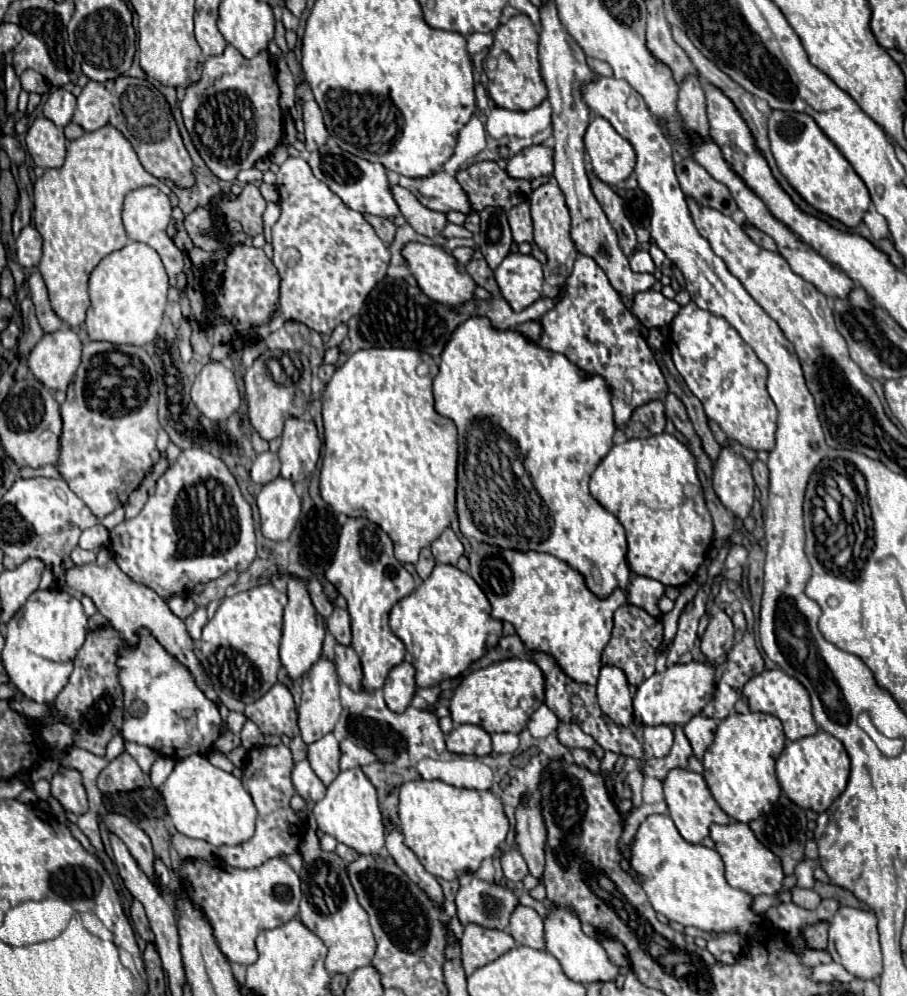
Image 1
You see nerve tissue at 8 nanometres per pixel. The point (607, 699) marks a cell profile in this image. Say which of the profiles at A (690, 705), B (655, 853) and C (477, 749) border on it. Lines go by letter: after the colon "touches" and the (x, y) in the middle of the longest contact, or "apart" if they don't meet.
A: touches (633, 708)
B: apart
C: apart

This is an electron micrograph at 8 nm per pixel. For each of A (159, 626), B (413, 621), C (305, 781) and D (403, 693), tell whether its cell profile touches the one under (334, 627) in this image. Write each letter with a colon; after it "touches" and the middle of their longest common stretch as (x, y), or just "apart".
A: apart
B: apart
C: apart
D: apart

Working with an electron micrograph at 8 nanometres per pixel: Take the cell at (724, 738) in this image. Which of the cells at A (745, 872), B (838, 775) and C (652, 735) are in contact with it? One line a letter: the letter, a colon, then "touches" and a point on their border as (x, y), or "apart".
A: touches (739, 821)
B: touches (775, 768)
C: apart

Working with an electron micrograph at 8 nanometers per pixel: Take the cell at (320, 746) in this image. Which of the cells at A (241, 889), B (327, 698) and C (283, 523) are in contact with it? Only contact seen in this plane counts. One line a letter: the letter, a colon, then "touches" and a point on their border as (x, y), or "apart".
A: apart
B: touches (320, 738)
C: apart

